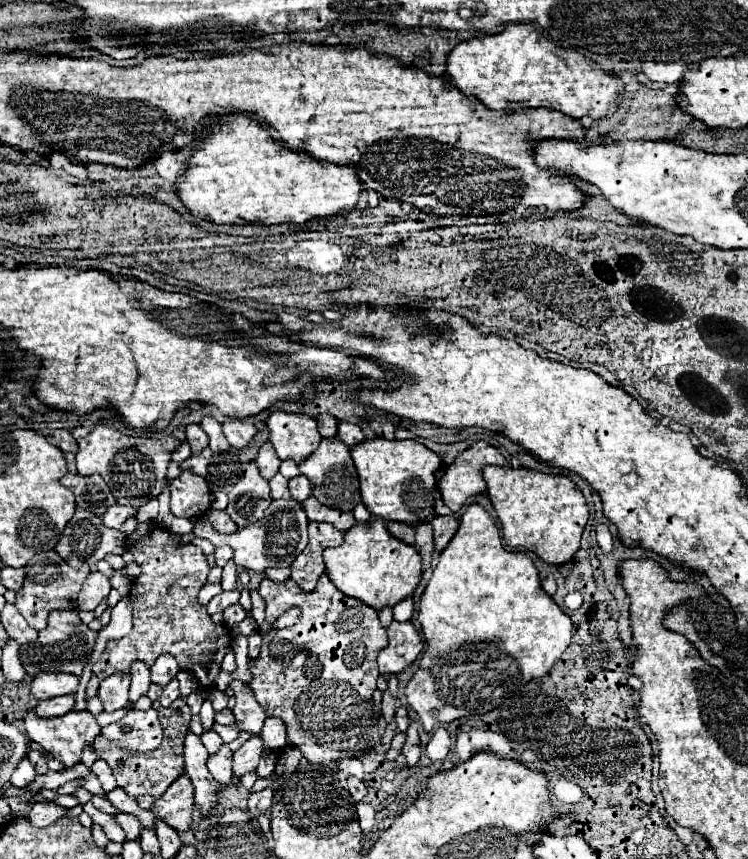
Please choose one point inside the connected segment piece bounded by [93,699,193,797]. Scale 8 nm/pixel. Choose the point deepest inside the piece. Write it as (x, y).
(143, 773)

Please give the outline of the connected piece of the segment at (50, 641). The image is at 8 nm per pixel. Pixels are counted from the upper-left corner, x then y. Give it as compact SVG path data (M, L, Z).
M77 609L53 611L49 615L49 625L39 633L39 639L35 643L21 647L21 661L29 675L37 675L41 671L61 671L81 677L89 661L89 655L93 653L95 641L97 641L97 633L79 621Z

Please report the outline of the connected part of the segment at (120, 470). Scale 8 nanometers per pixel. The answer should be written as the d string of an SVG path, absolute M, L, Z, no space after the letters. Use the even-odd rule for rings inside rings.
M95 425L95 429L79 439L77 453L77 471L81 475L99 473L105 483L111 487L119 505L141 507L141 497L153 499L157 497L167 483L167 465L171 461L171 453L179 447L175 437L165 437L165 441L151 441L147 437L127 437L111 425Z

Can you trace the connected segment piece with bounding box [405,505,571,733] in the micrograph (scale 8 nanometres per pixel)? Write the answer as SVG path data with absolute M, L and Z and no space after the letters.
M469 505L459 531L433 571L421 597L421 631L427 639L421 669L407 683L405 695L429 733L439 723L451 723L471 713L489 713L531 679L547 675L553 663L571 643L571 619L541 589L537 569L525 553L509 553L503 547L493 517L481 505Z

